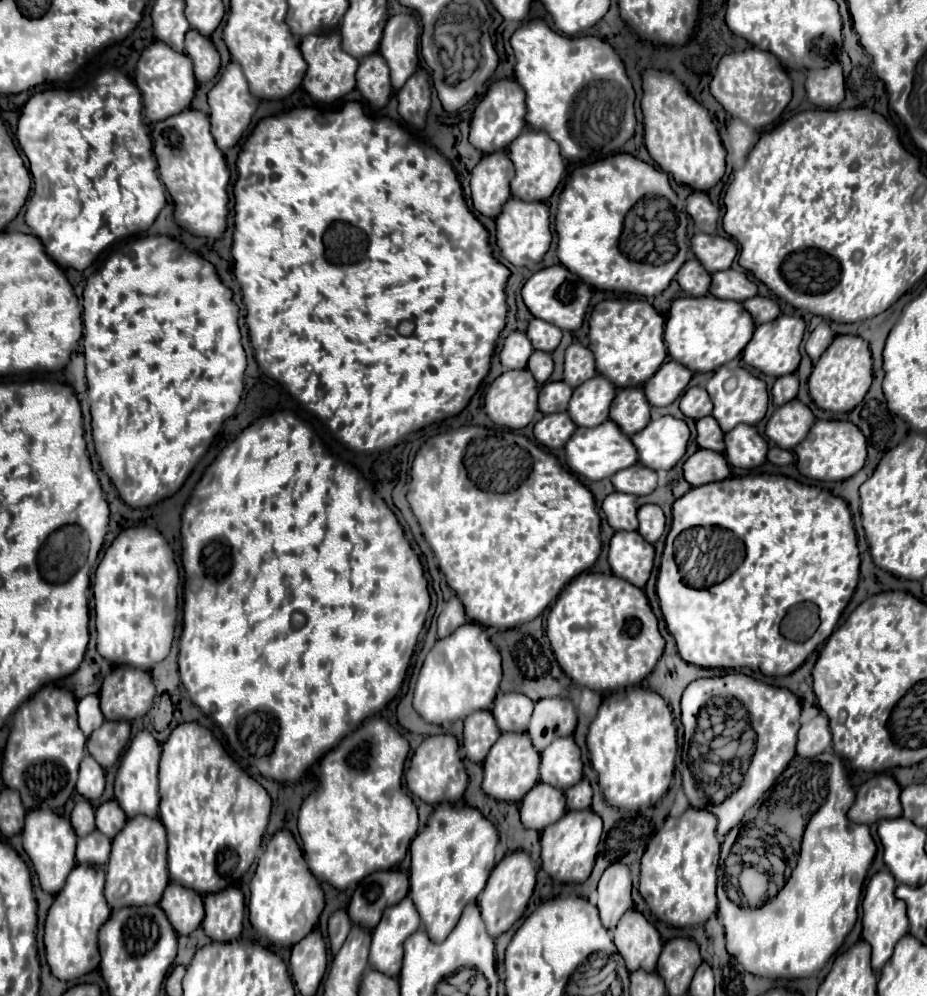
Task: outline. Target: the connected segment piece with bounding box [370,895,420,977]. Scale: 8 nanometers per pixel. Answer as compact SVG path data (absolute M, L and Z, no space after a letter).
M408 895L400 903L388 907L372 933L370 967L384 975L398 977L404 957L404 941L418 927L420 917Z

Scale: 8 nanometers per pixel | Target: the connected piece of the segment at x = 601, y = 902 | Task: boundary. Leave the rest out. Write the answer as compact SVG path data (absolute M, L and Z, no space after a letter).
M616 861L604 869L598 881L598 909L606 929L616 927L618 919L632 907L630 889L630 869L622 861Z

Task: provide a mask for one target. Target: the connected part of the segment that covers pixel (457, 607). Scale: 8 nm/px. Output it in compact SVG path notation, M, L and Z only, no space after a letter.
M452 595L446 603L446 607L442 609L442 613L438 615L438 637L450 635L456 627L460 627L464 623L466 623L464 605L460 603L460 599L456 595Z

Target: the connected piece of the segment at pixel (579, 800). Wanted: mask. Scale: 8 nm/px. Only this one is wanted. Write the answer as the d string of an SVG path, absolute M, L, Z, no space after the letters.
M586 777L580 779L580 783L566 789L566 803L568 809L588 809L592 803L592 787Z

